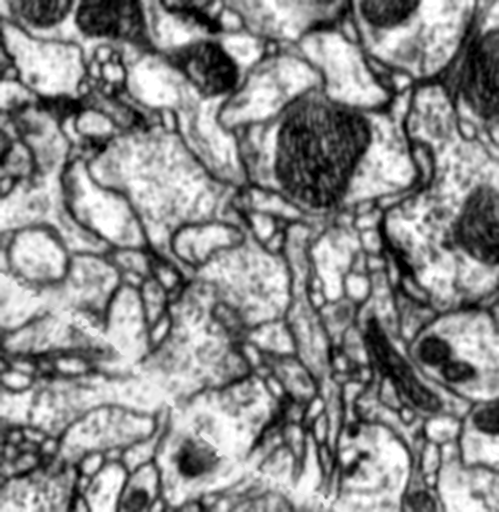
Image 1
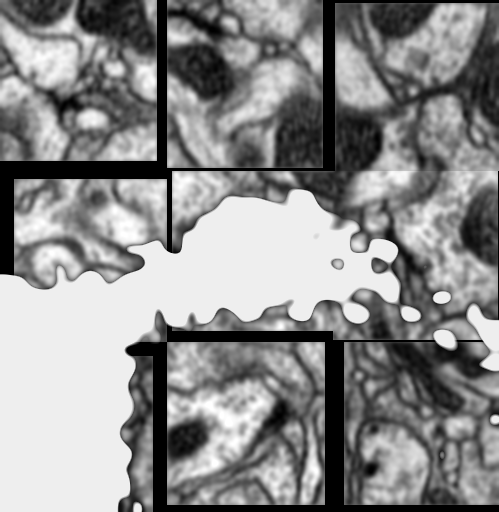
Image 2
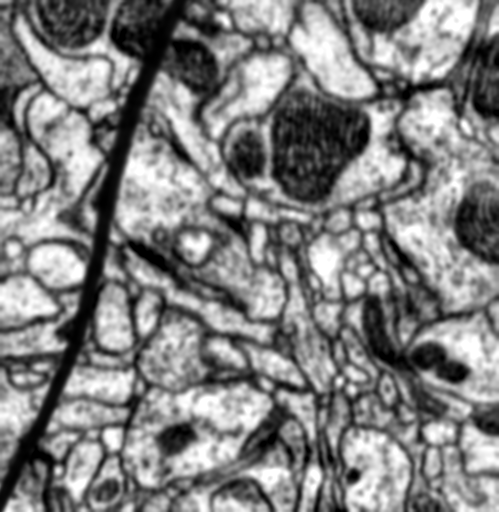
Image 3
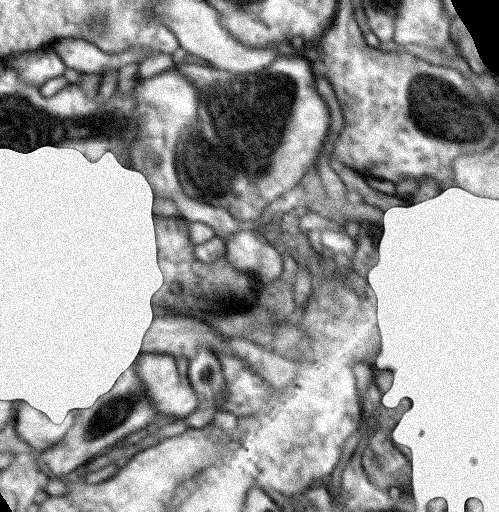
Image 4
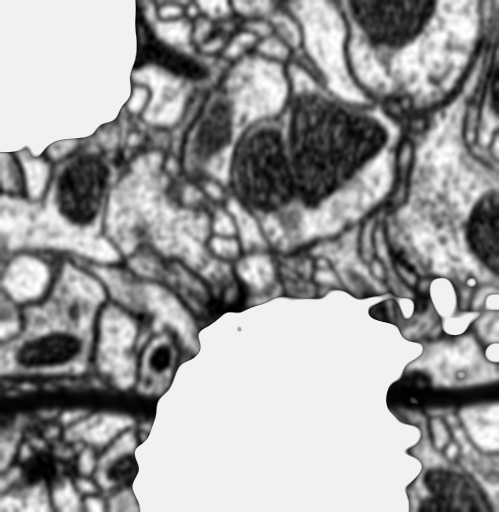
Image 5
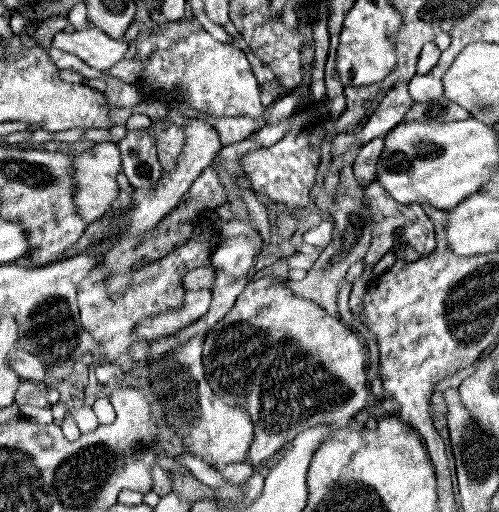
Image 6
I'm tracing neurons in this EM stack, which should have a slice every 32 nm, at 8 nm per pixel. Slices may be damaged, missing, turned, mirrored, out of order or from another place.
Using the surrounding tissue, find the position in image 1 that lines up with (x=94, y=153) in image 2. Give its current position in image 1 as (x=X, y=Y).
(x=95, y=157)

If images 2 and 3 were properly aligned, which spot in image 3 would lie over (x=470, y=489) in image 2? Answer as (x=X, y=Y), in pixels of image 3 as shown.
(x=453, y=495)

